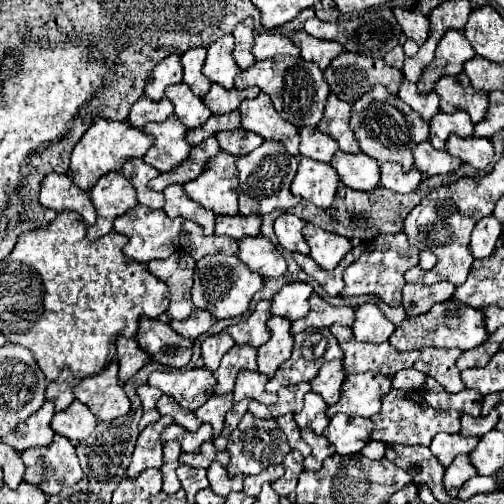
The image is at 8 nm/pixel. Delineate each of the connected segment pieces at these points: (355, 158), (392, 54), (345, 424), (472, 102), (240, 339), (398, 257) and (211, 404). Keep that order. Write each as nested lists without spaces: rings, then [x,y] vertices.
[[[338,150],[332,158],[332,168],[338,172],[340,182],[352,190],[372,192],[380,186],[380,168],[378,162],[364,152],[344,154]]]
[[[396,46],[394,50],[390,50],[386,56],[384,56],[384,62],[386,64],[390,64],[390,66],[394,66],[394,68],[402,68],[402,62],[404,62],[404,50],[402,50],[402,46]]]
[[[336,414],[332,416],[330,424],[326,426],[324,436],[336,448],[336,454],[352,456],[352,454],[358,454],[362,446],[368,442],[370,428],[372,428],[370,418]]]
[[[466,74],[458,76],[442,76],[436,82],[434,92],[440,96],[440,110],[446,114],[454,112],[468,112],[472,122],[478,124],[484,118],[484,112],[488,108],[488,94],[474,90],[468,82]]]
[[[258,302],[254,312],[250,314],[250,318],[228,326],[224,332],[234,338],[236,346],[246,346],[248,344],[252,348],[258,348],[270,336],[268,328],[266,328],[268,318],[270,318],[270,302]]]
[[[404,232],[386,234],[386,236],[374,238],[374,242],[370,242],[370,250],[364,252],[354,264],[350,264],[344,270],[346,288],[340,292],[340,296],[348,298],[348,296],[372,294],[372,296],[378,296],[388,306],[402,306],[402,294],[400,294],[400,290],[402,290],[402,284],[404,284],[404,272],[408,268],[416,266],[418,252],[420,252],[418,248],[412,248],[408,244]]]
[[[226,394],[226,396],[212,396],[206,404],[202,404],[194,414],[198,416],[200,422],[206,422],[214,428],[214,436],[212,438],[218,438],[222,428],[224,428],[224,416],[226,412],[234,406],[234,400],[232,400],[232,394]]]

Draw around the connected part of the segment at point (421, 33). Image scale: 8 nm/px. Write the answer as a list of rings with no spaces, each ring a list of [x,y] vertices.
[[[394,8],[394,16],[398,24],[402,26],[402,32],[406,38],[414,40],[418,46],[422,46],[428,38],[428,18],[418,12],[408,12],[402,8]]]

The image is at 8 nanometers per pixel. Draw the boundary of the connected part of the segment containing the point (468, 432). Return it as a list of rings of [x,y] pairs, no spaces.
[[[492,410],[488,416],[478,416],[478,418],[464,414],[460,418],[460,422],[462,422],[462,428],[460,428],[462,436],[478,436],[480,438],[480,436],[484,436],[486,432],[490,432],[496,426],[498,412]]]

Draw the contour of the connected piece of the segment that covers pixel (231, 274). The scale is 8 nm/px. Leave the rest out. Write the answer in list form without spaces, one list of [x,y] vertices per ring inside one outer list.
[[[214,254],[200,258],[196,262],[194,272],[194,288],[192,288],[192,300],[196,308],[208,310],[214,318],[238,318],[248,312],[252,296],[264,286],[264,278],[250,272],[246,264],[238,256],[226,256],[226,254]]]

